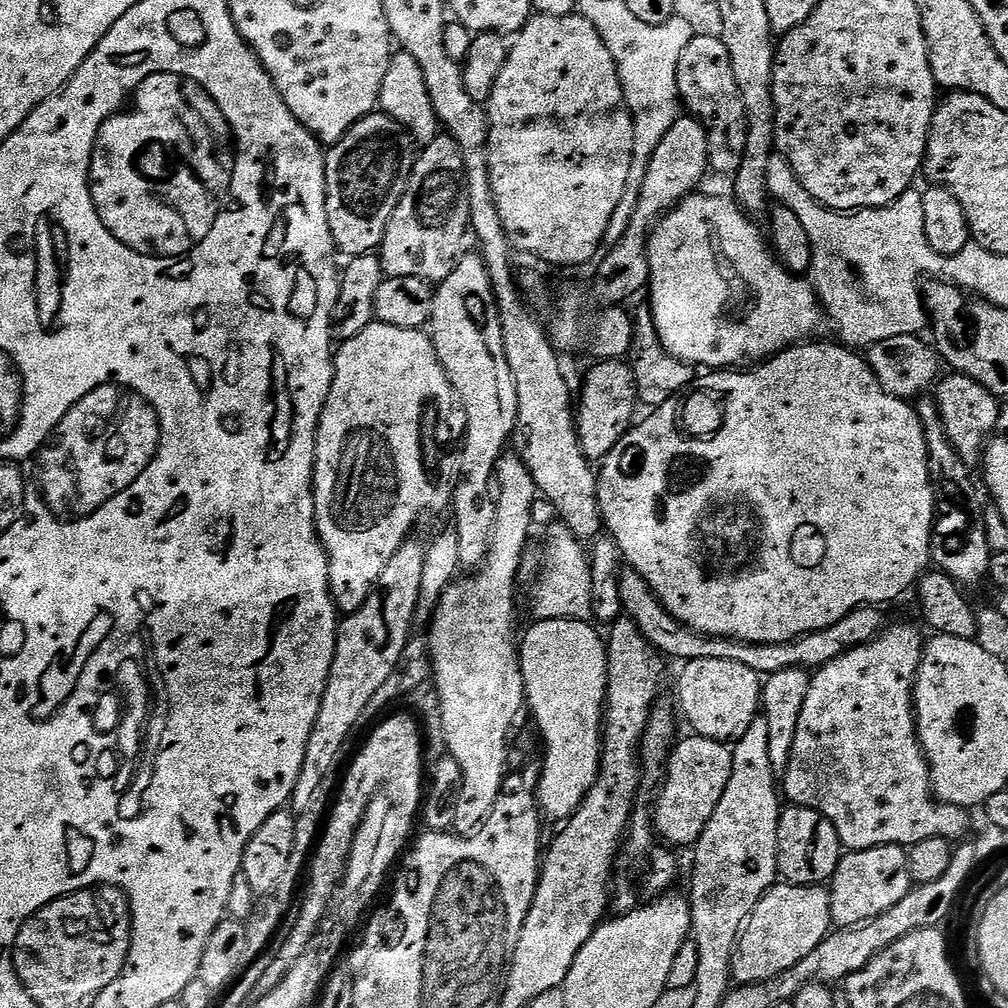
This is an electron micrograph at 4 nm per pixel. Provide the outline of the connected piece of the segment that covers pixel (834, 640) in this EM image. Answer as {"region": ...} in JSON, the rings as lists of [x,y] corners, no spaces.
{"region":[[[625,567],[620,574],[620,598],[627,619],[633,620],[642,630],[642,634],[656,647],[656,651],[665,658],[687,662],[702,658],[726,658],[730,662],[742,662],[742,666],[750,666],[750,670],[759,672],[765,677],[773,676],[778,670],[802,668],[815,670],[838,658],[843,652],[862,646],[879,636],[885,627],[886,619],[879,607],[865,606],[856,608],[842,622],[834,622],[826,630],[812,632],[808,636],[798,636],[784,644],[746,644],[743,640],[728,640],[724,636],[703,636],[690,626],[678,622],[664,609],[660,599],[650,590],[644,578],[635,570]]]}

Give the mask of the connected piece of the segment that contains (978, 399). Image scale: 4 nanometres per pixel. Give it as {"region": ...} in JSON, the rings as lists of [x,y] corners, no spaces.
{"region":[[[960,372],[947,375],[941,375],[934,388],[934,399],[936,407],[940,409],[942,426],[946,426],[946,438],[950,438],[960,457],[969,466],[979,465],[982,460],[982,449],[996,432],[1001,401],[974,378],[964,376]]]}

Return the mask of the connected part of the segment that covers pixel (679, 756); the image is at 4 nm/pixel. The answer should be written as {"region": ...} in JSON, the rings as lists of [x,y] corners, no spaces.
{"region":[[[692,734],[689,737],[689,740],[681,739],[673,747],[666,761],[664,785],[656,800],[656,812],[654,808],[657,837],[665,845],[677,849],[687,844],[688,847],[695,845],[702,830],[706,830],[706,822],[710,822],[710,814],[718,810],[718,802],[722,802],[726,782],[730,782],[732,773],[732,748],[729,745],[719,744],[717,740],[705,736]]]}

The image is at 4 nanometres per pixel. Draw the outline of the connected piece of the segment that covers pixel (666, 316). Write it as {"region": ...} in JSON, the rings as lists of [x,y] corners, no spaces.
{"region":[[[693,194],[686,199],[680,201],[667,214],[661,215],[658,223],[653,227],[646,245],[648,254],[648,269],[652,271],[648,275],[647,295],[652,295],[652,305],[650,311],[652,313],[652,321],[656,327],[656,333],[660,339],[660,344],[674,358],[678,358],[684,364],[699,366],[705,364],[708,370],[732,370],[737,366],[744,366],[747,360],[756,360],[755,362],[763,362],[778,352],[783,352],[789,346],[795,346],[808,336],[822,321],[822,309],[820,301],[816,294],[816,289],[807,279],[801,278],[799,275],[787,272],[783,264],[779,263],[775,252],[772,251],[769,241],[752,225],[753,217],[745,212],[735,199],[728,198],[723,200],[720,196],[700,196],[701,194]]]}

